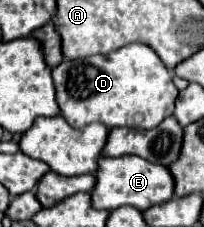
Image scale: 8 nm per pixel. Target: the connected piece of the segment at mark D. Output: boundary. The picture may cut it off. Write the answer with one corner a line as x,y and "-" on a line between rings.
130,43
108,55
92,55
86,59
62,61
58,67
52,69
52,79
54,79
54,87
56,87
56,101
58,101
60,113
74,129
80,129
92,121
140,123
142,127
130,127
130,129
152,129
162,119
172,115
174,99
178,95
178,89
172,81
172,71
166,69
162,65
160,57
148,45
142,45
142,43

